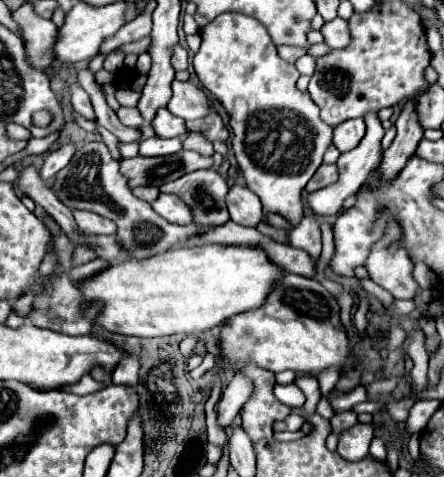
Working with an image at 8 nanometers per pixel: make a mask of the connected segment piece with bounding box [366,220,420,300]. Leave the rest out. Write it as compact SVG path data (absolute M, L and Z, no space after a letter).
M390 220L384 238L376 242L370 250L366 270L370 278L382 288L386 288L394 298L412 300L420 290L418 282L412 276L414 264L410 262L408 254L402 248L394 254L388 252L388 246L398 238L400 238L400 228L396 226L396 222Z

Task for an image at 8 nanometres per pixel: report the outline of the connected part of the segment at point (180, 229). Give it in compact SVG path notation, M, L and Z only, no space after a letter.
M88 142L82 148L78 148L70 164L56 174L52 190L60 198L60 202L64 202L70 210L90 210L116 222L120 244L126 248L126 252L132 254L132 258L138 258L138 260L150 258L158 252L166 252L174 244L184 242L196 236L200 230L208 228L208 226L196 226L196 224L178 226L160 218L148 202L132 194L128 180L120 174L120 164L110 156L104 142Z

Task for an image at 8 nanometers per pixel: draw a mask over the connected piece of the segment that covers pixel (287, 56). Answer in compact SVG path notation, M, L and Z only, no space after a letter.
M278 46L276 50L278 50L278 54L280 54L286 62L290 62L290 64L294 64L296 58L300 58L300 56L306 54L306 50L300 50L298 46Z

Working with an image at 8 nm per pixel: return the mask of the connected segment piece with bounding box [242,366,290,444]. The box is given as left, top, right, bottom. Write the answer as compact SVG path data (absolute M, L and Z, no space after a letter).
M246 366L244 372L254 382L254 392L242 408L242 426L248 438L258 444L260 440L272 438L272 424L284 420L290 414L290 408L274 398L272 372L258 366Z

